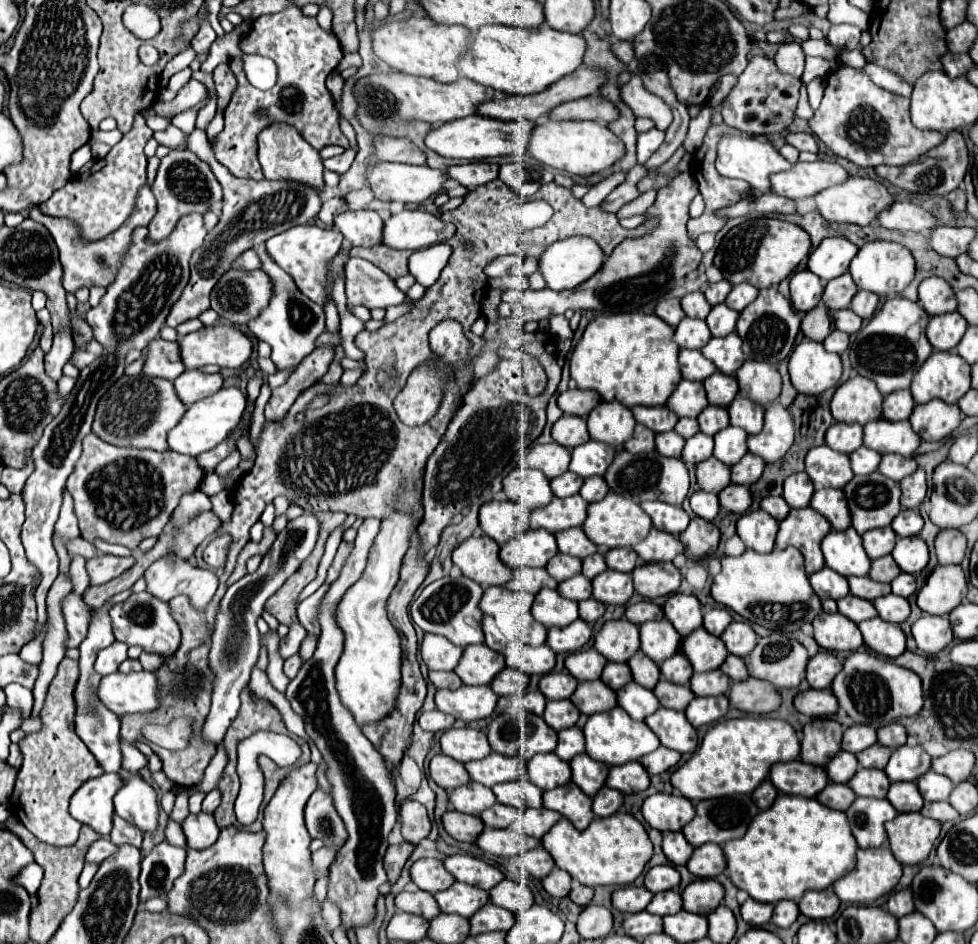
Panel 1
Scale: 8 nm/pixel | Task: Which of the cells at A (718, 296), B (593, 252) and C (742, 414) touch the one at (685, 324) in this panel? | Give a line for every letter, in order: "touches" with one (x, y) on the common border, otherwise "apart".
A: apart
B: apart
C: apart

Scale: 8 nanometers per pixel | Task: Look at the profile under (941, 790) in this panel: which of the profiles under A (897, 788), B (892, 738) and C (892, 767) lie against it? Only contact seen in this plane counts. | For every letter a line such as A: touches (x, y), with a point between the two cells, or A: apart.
A: touches (919, 791)
B: apart
C: touches (922, 773)

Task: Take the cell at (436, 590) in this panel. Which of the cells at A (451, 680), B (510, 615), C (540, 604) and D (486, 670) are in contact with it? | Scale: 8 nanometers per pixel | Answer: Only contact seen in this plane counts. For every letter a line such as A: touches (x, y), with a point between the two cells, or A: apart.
A: apart
B: touches (479, 600)
C: apart
D: touches (473, 643)

